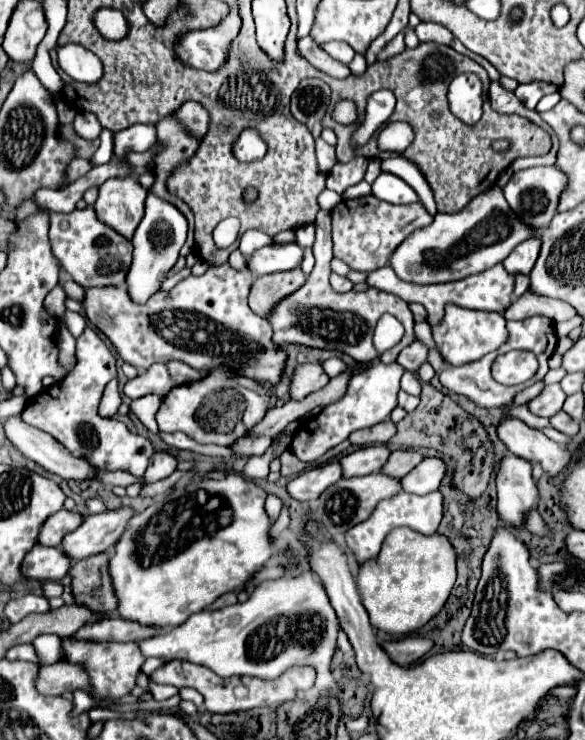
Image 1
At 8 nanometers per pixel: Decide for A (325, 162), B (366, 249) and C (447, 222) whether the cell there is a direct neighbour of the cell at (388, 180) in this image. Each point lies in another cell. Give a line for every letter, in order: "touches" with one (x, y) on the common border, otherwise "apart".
A: apart
B: touches (393, 203)
C: apart

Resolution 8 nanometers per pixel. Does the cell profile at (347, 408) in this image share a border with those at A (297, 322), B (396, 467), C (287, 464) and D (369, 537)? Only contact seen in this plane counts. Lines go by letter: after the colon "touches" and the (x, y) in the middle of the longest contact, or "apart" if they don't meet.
A: touches (384, 362)
B: apart
C: touches (298, 457)
D: apart

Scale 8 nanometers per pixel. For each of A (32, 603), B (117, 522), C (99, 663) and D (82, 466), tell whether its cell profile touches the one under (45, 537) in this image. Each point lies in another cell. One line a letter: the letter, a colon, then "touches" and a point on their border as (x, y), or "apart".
A: apart
B: touches (71, 530)
C: apart
D: apart

